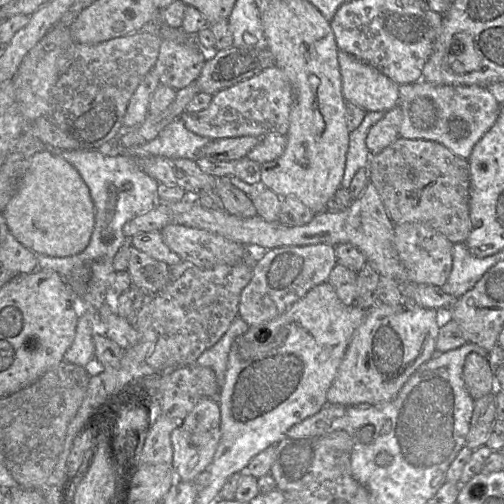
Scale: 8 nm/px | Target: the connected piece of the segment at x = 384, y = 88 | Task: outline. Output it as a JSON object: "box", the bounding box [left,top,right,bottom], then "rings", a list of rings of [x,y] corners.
{"box":[338,52,399,112],"rings":[[[338,52],[342,90],[346,101],[368,111],[387,112],[398,104],[399,86],[370,65]]]}

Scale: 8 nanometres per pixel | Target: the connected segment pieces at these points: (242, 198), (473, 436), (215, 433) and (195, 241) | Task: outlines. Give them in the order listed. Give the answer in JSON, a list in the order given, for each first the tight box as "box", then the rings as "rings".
[{"box":[215,177,257,218],"rings":[[[230,177],[216,178],[215,193],[221,200],[222,208],[229,214],[252,218],[257,216],[257,210],[252,199],[233,186]]]},{"box":[465,392,496,451],"rings":[[[492,392],[475,401],[465,445],[473,451],[485,445],[495,420],[496,393]]]},{"box":[172,397,221,482],"rings":[[[202,397],[183,424],[172,432],[172,467],[176,479],[192,482],[200,472],[210,466],[220,440],[220,422],[221,411],[217,398]]]},{"box":[160,223,246,269],"rings":[[[171,223],[160,233],[164,243],[183,262],[201,269],[246,261],[246,246],[199,228]]]}]

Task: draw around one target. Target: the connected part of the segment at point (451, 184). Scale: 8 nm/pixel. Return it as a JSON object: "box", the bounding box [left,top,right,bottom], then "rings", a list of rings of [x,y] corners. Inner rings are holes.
{"box":[367,136,472,244],"rings":[[[399,136],[381,152],[371,155],[367,171],[368,180],[375,186],[394,224],[421,222],[442,233],[453,244],[466,241],[472,230],[467,159],[436,141]]]}

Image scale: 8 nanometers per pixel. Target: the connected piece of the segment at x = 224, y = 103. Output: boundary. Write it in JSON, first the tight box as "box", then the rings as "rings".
{"box":[180,66,294,140],"rings":[[[274,66],[217,92],[206,109],[196,113],[185,112],[180,119],[187,130],[210,140],[263,137],[269,133],[286,135],[293,100],[294,93],[289,79],[280,68]]]}

